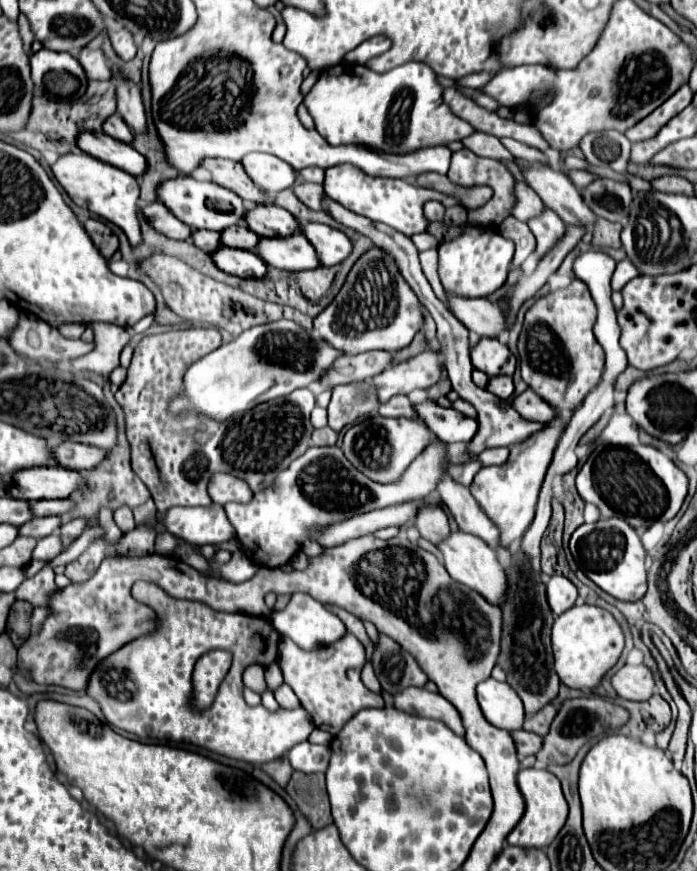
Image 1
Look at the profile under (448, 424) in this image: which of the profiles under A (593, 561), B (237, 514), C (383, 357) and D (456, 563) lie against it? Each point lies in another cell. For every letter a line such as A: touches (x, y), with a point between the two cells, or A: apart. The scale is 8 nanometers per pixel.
A: apart
B: touches (440, 440)
C: apart
D: apart

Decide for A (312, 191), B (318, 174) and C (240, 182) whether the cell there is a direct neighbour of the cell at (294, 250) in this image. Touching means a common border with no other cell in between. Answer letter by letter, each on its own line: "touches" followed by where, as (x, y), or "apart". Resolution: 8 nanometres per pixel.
A: apart
B: apart
C: apart

